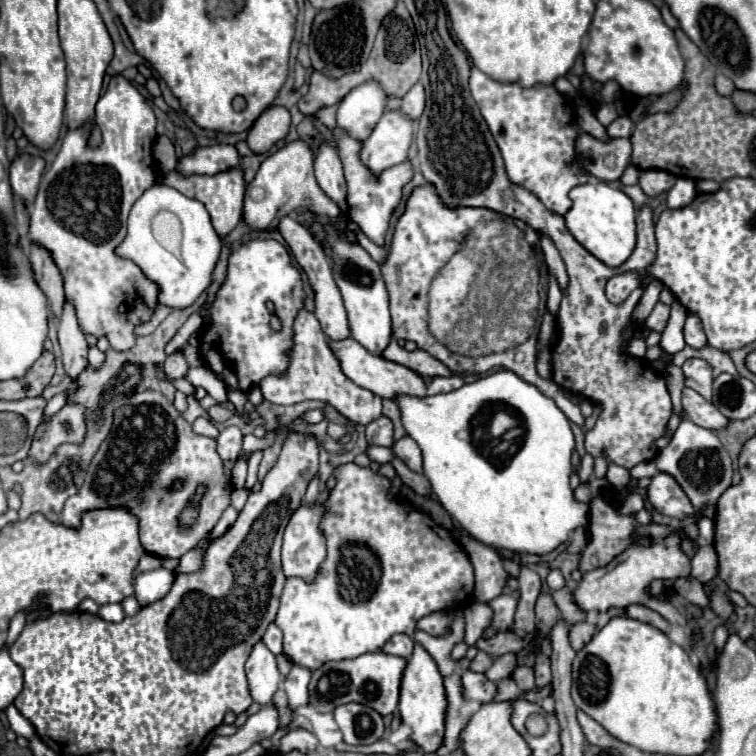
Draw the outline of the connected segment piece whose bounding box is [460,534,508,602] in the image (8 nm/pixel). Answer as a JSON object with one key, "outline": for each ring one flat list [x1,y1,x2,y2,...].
{"outline":[[464,534,460,536,460,544,470,556,476,572,476,588,474,588,476,602,490,602,496,596,500,596,506,586,508,574,500,562,498,552,492,546,482,544,480,540]]}

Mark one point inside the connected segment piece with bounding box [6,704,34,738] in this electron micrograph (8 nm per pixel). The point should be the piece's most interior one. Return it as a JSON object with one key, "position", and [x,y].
{"position":[18,723]}

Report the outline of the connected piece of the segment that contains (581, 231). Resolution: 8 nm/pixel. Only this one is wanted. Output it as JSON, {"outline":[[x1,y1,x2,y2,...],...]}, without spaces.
{"outline":[[598,180,574,186,570,190,570,198,572,208,564,216,570,234,606,266,618,268,622,262,626,262,636,248,636,210,632,200,622,190]]}

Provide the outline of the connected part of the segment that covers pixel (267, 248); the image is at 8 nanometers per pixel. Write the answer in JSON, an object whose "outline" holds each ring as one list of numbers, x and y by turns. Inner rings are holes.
{"outline":[[250,240,238,246,226,266,226,280,222,282,220,290,214,296,212,304,204,304,200,308,200,316,210,316,208,326,202,330,200,336,200,356,206,360,206,366,226,384,230,390,248,392,254,386,260,386,262,378,270,374,286,374,290,364,290,346,294,336,294,318,298,310,304,308,304,290,302,290,302,276,300,270,292,264,290,254,278,240],[268,302,274,304,274,312,282,320,282,330,274,332,270,328,270,312]]}

